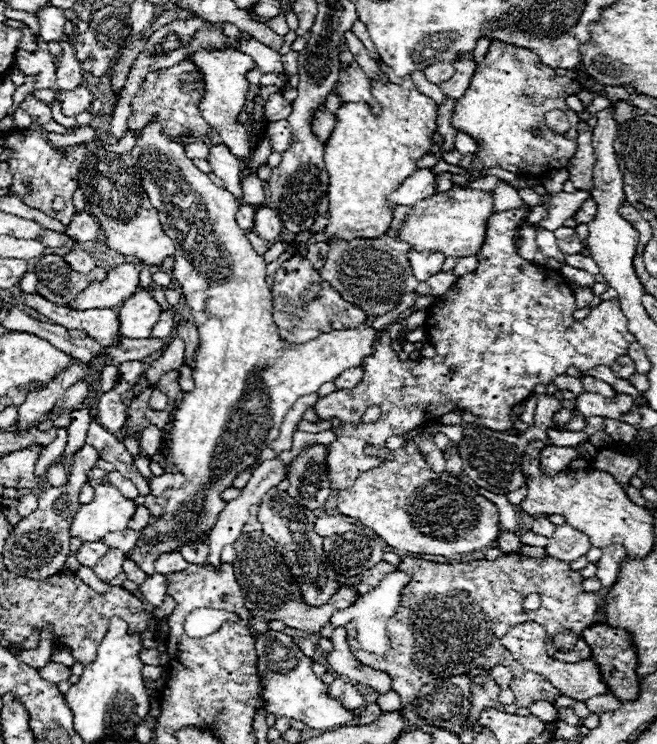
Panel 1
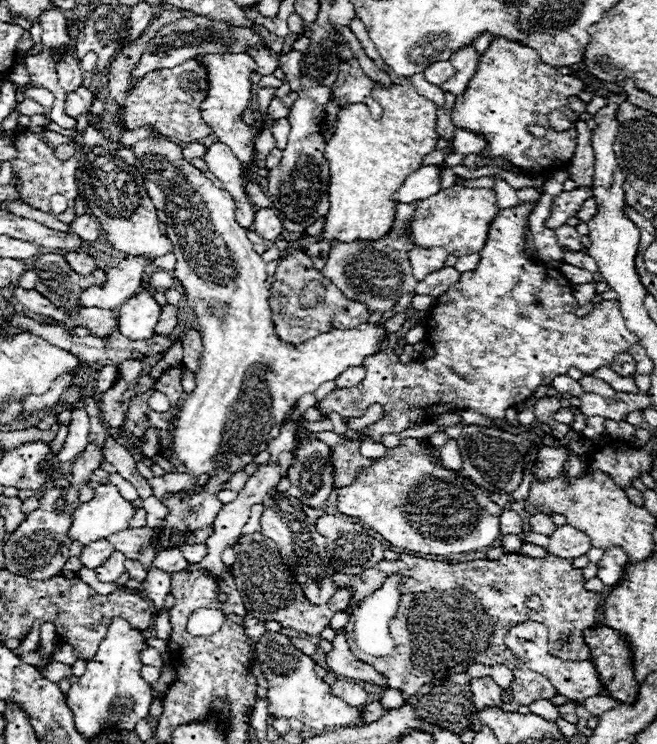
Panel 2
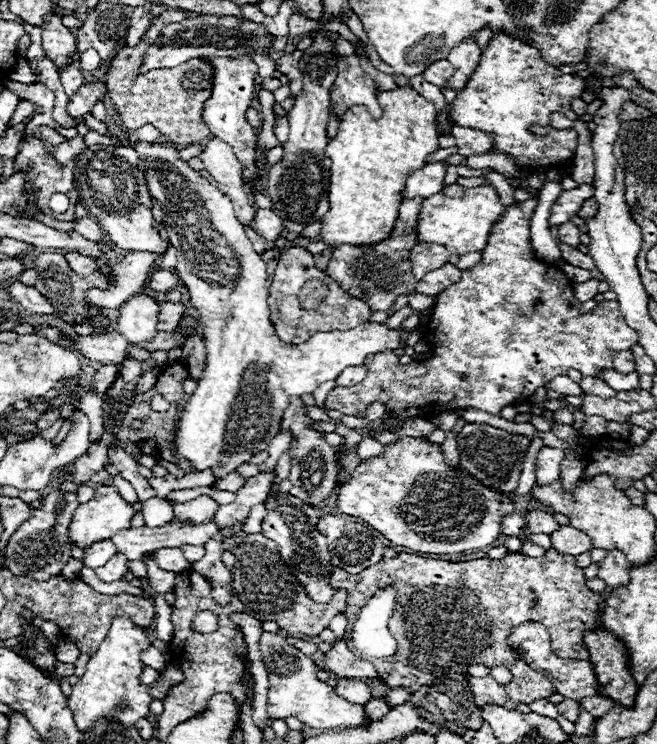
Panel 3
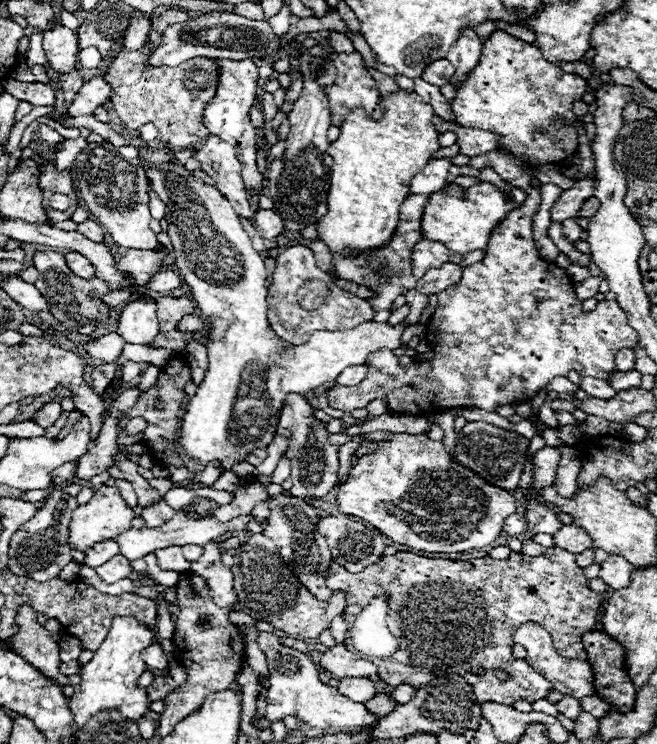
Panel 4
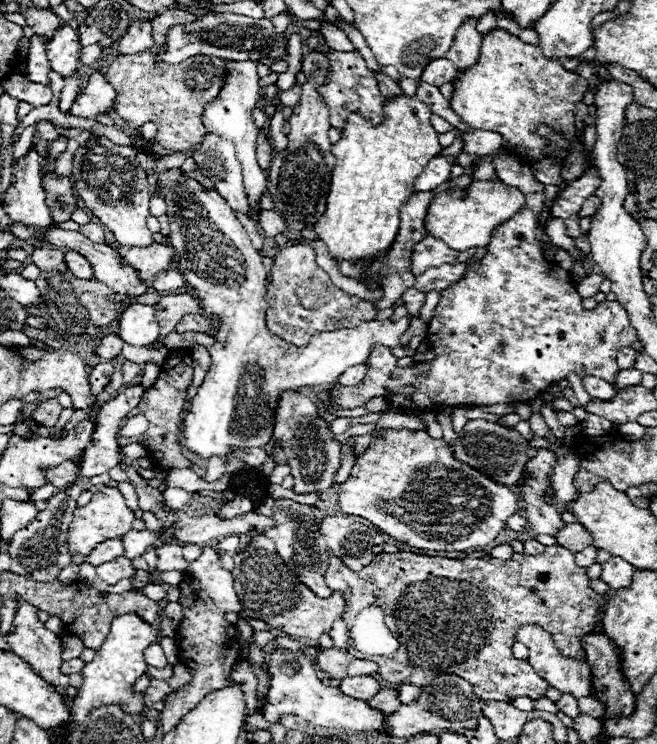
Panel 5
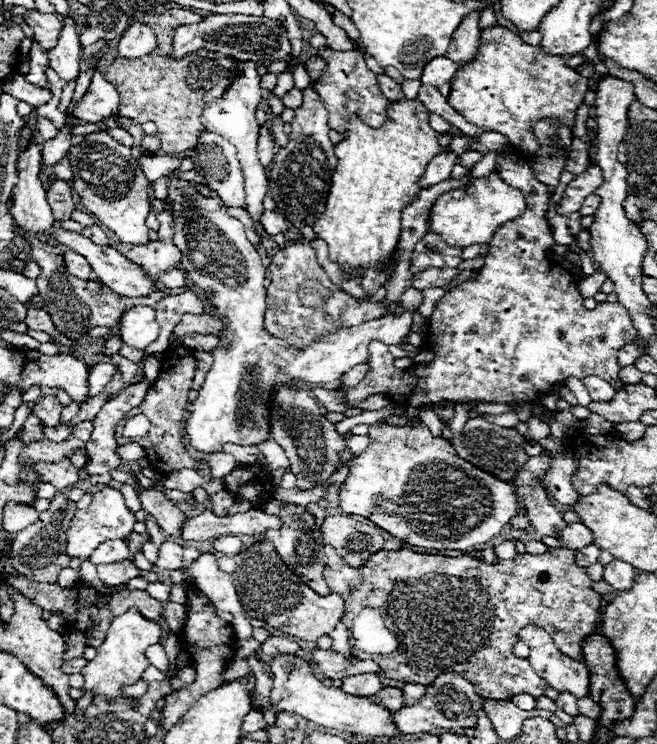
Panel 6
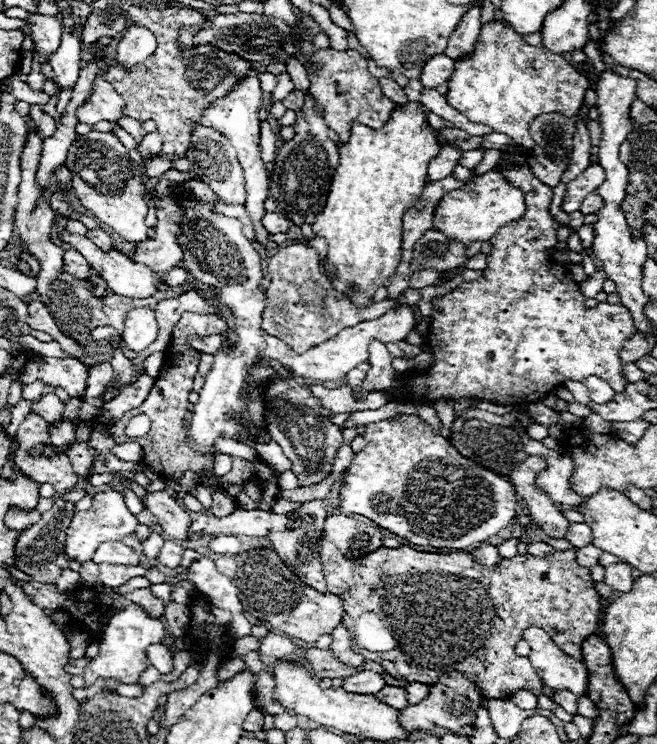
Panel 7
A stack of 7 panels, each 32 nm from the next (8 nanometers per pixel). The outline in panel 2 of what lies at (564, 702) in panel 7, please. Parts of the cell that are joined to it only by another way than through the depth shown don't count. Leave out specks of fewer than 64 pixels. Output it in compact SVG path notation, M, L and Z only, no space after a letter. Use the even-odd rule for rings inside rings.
M568 700L566 704L558 706L558 712L560 712L560 716L562 716L564 720L568 720L568 722L572 722L572 724L578 722L578 716L576 716L576 702Z

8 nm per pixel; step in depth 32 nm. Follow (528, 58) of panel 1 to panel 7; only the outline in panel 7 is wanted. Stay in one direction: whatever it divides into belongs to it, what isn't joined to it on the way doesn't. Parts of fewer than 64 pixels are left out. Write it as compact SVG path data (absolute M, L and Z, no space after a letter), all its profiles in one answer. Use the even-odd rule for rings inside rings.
M488 22L482 26L478 34L478 42L474 44L474 52L468 58L460 58L454 62L454 76L448 82L446 100L458 112L462 112L468 120L478 124L488 124L496 132L510 136L524 150L534 148L534 140L528 134L528 124L534 116L554 110L564 110L566 114L574 114L582 106L584 92L588 90L588 78L578 74L560 54L554 54L544 47L534 47L522 40L520 34L506 22Z

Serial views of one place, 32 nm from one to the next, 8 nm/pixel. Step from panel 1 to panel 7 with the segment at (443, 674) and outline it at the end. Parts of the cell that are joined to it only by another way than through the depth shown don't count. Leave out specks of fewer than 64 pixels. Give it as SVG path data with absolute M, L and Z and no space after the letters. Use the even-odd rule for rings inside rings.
M318 538L318 546L328 592L342 598L342 624L352 633L358 616L374 612L382 622L386 622L386 628L396 638L396 648L392 652L368 652L362 648L356 648L356 652L382 664L390 676L406 678L408 682L434 684L442 674L458 670L460 674L466 674L466 678L470 678L478 686L478 692L486 698L506 700L516 690L530 690L540 696L542 680L530 666L528 658L514 654L514 646L522 640L524 628L538 626L546 630L558 648L579 661L582 661L582 642L598 630L598 614L602 608L600 594L596 594L590 570L576 564L576 554L572 550L556 550L548 558L516 554L512 558L504 558L498 566L488 568L476 564L468 552L436 554L418 552L410 546L380 546L356 562L350 562L330 540Z

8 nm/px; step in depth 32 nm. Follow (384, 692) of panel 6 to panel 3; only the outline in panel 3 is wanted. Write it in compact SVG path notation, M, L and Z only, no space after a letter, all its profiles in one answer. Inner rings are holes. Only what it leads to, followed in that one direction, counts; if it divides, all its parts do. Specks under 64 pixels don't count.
M380 696L380 698L370 700L370 702L364 706L364 710L366 710L366 714L368 714L372 720L380 720L386 712L392 710L392 706L388 706L388 702L384 700L384 696Z

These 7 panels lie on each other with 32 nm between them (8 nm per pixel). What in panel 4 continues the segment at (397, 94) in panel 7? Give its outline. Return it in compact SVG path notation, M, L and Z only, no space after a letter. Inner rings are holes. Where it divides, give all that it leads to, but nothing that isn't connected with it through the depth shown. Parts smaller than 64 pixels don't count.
M368 68L368 72L374 76L374 80L376 80L376 86L378 86L378 90L380 90L382 94L390 94L390 92L398 92L398 90L400 90L400 88L398 88L398 84L394 82L394 78L390 78L390 76L382 74L380 70Z

